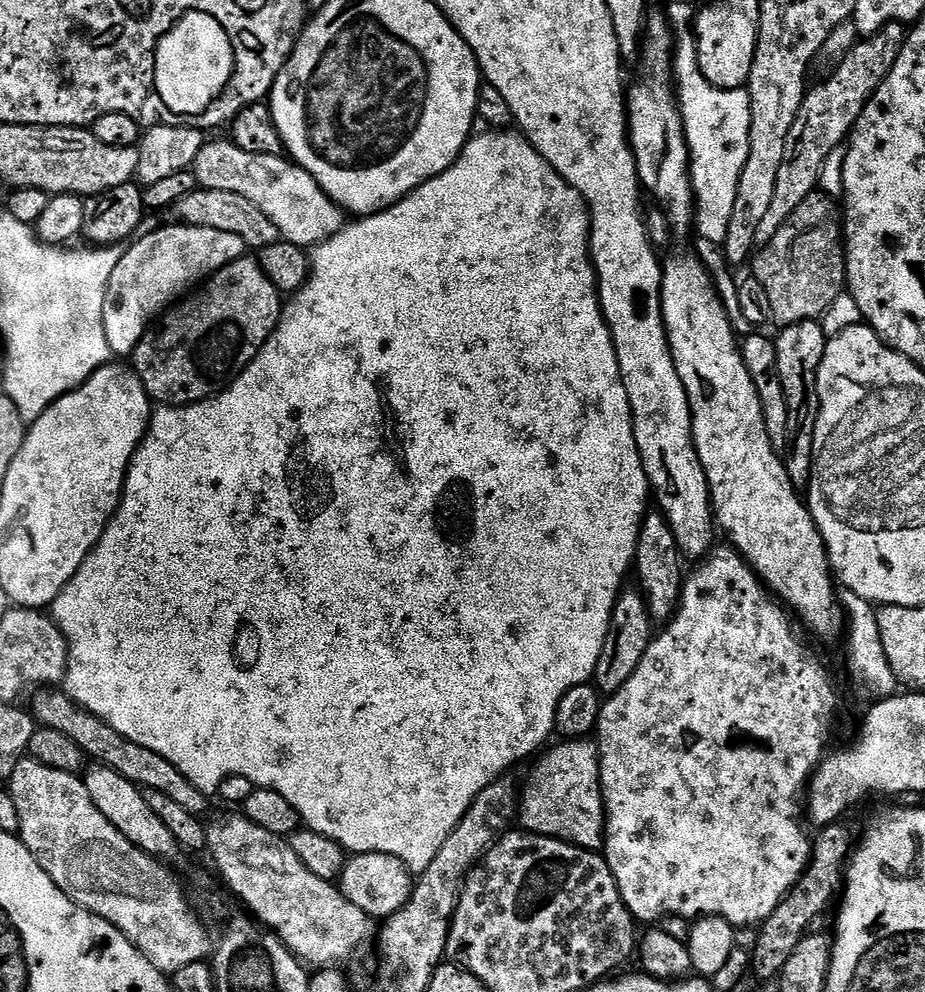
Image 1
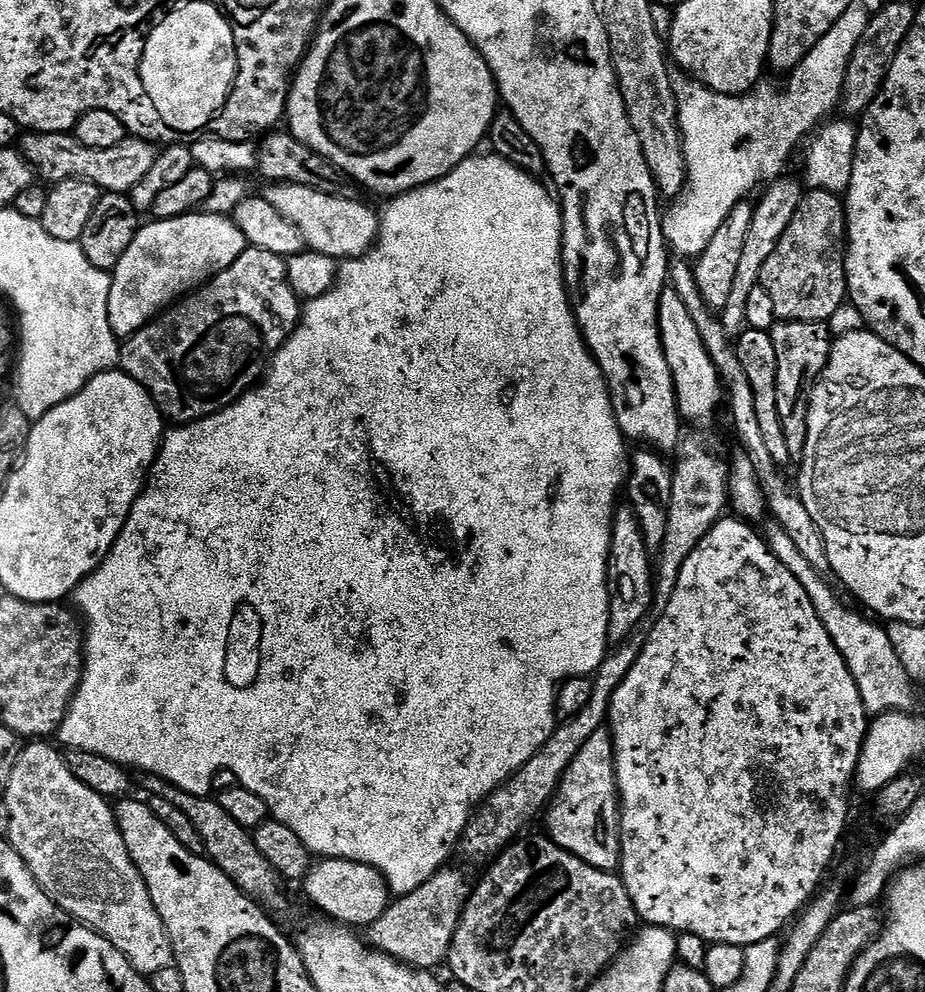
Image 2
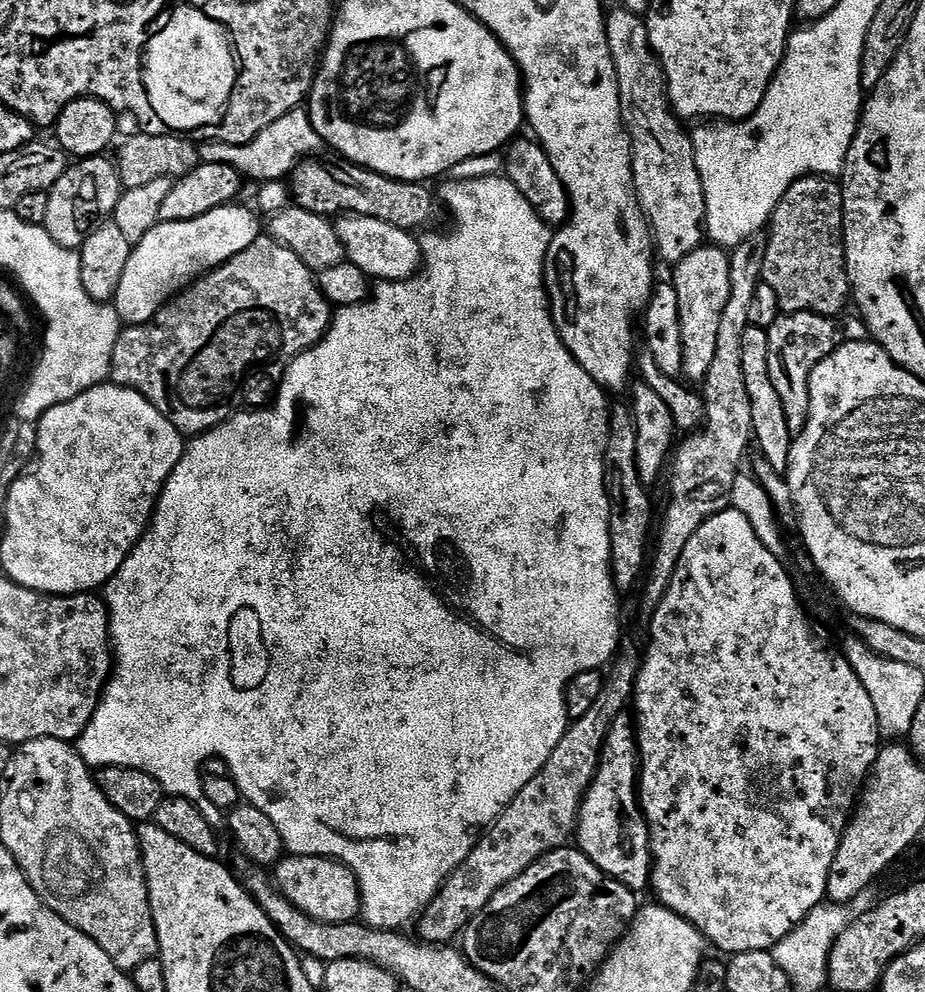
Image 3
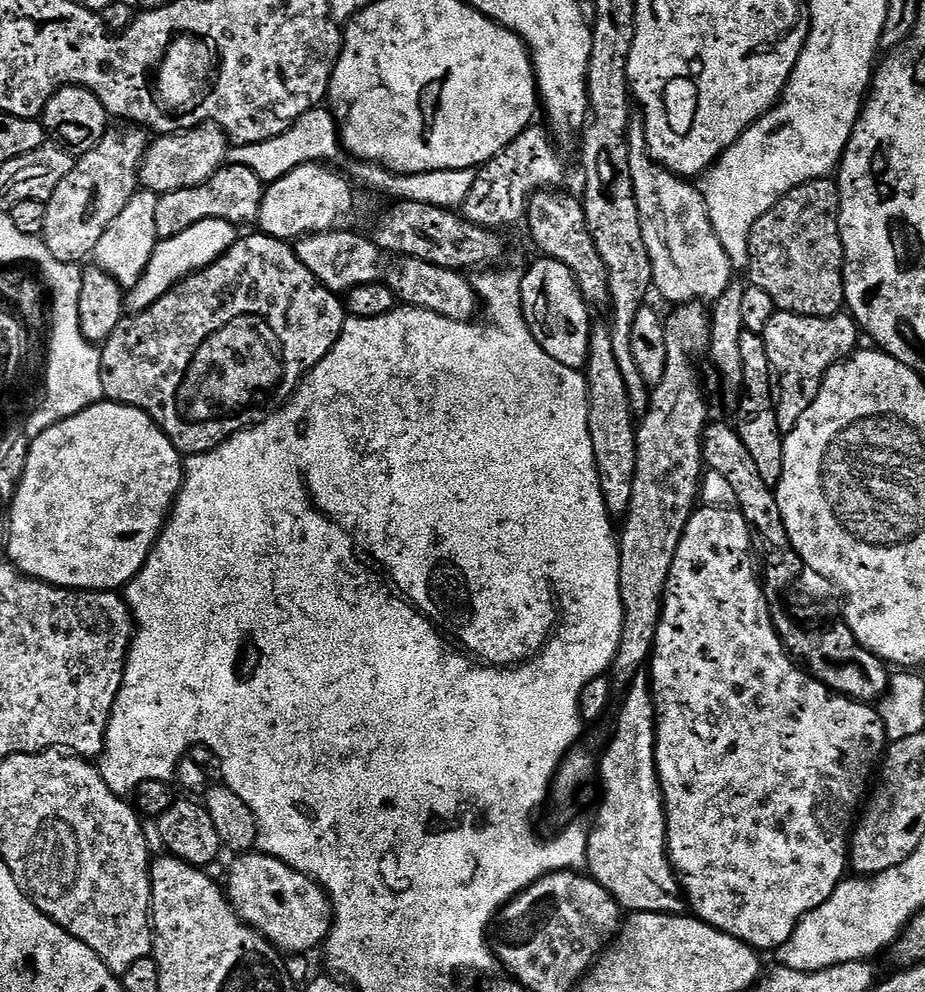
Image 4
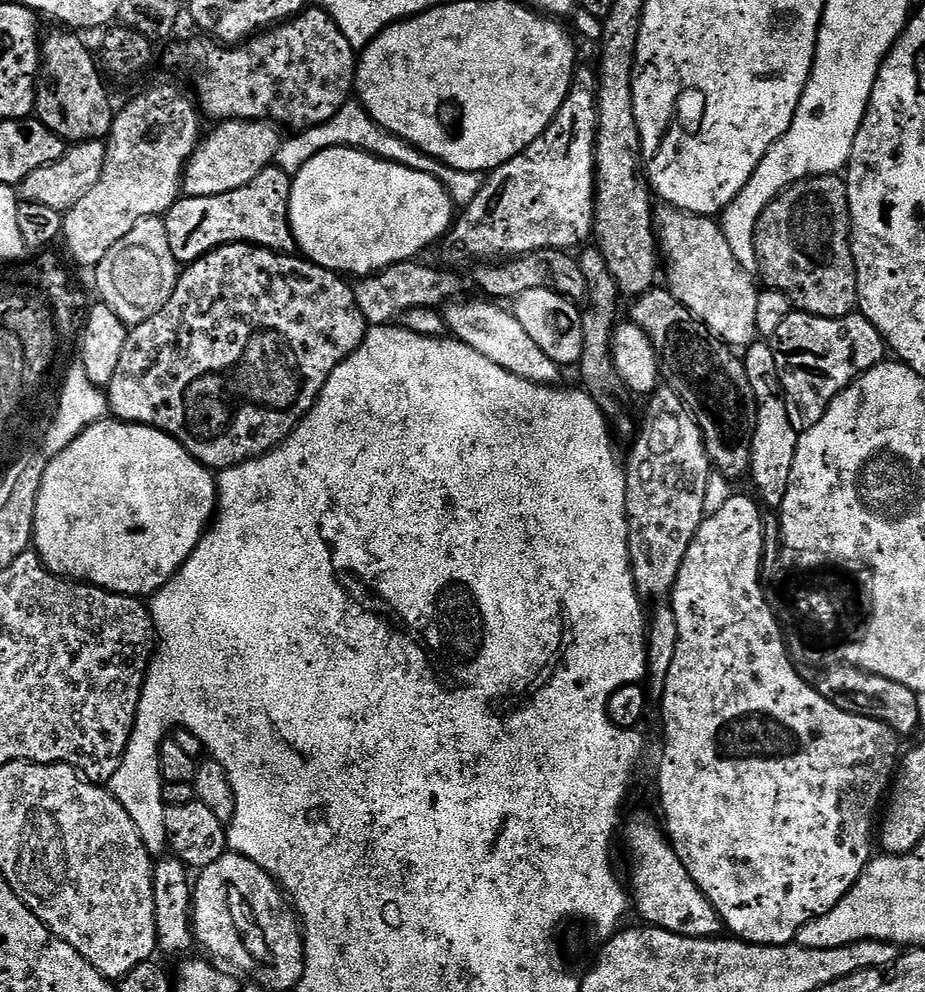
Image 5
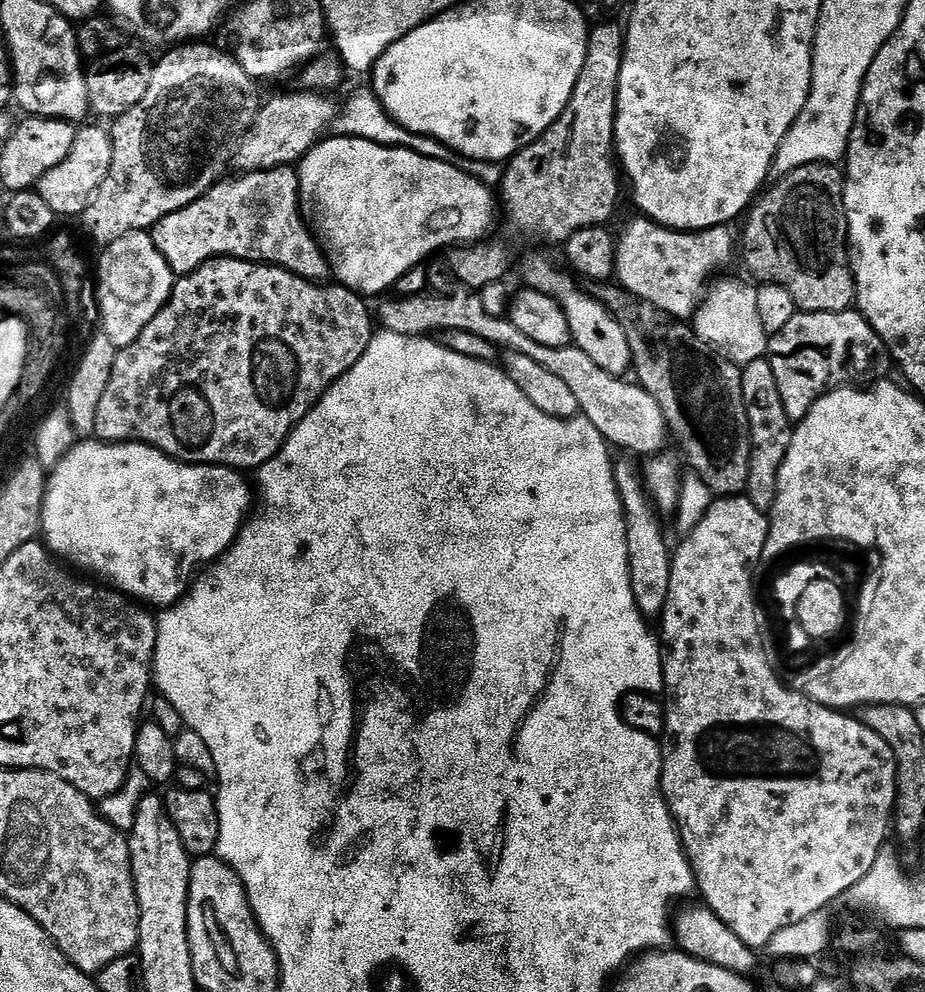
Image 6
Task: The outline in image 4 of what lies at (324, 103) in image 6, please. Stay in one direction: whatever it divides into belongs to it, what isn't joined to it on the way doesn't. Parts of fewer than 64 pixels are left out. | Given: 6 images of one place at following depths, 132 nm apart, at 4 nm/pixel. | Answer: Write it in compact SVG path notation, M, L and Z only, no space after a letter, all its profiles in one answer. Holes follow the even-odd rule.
M201 124L183 134L160 134L149 143L140 159L141 189L157 194L202 186L218 169L225 167L230 141L217 124Z

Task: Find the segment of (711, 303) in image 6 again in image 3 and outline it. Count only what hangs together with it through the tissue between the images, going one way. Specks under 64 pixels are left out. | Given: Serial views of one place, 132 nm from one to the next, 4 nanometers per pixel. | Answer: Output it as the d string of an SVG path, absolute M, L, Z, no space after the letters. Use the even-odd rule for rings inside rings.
M627 7L616 8L607 13L604 21L606 26L606 34L608 35L608 45L610 46L610 54L614 62L614 74L618 82L618 94L620 95L620 109L622 110L622 118L624 119L624 131L628 133L628 139L632 141L632 186L636 190L636 197L640 200L640 205L644 211L644 217L648 220L648 226L652 230L652 242L654 252L657 257L660 256L668 263L668 266L674 266L678 262L682 262L682 258L686 258L688 254L702 247L706 240L706 229L704 227L704 219L706 218L706 194L702 190L702 178L698 174L698 162L694 158L694 146L692 145L692 137L686 131L685 125L679 116L672 110L672 103L668 100L668 85L664 83L664 71L660 69L660 60L656 56L656 51L650 46L648 41L648 26L643 16L636 16L630 12Z

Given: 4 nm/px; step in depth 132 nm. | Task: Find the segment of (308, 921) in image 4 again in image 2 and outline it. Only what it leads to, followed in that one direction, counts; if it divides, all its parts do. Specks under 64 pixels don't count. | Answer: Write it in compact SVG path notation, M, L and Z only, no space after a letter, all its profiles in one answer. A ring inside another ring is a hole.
M321 859L304 877L302 887L305 894L328 915L325 917L360 930L378 922L390 903L388 879L378 869L353 860Z

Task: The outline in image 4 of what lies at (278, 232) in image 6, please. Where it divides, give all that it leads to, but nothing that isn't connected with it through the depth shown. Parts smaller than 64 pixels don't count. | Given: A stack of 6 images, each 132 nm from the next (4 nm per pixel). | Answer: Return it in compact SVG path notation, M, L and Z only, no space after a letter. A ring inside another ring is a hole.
M228 164L218 169L214 178L210 178L202 186L163 193L158 206L160 240L174 238L174 234L182 234L182 230L210 218L228 220L237 226L248 224L251 220L252 223L259 221L265 187L266 184L260 180L258 174L248 166Z

